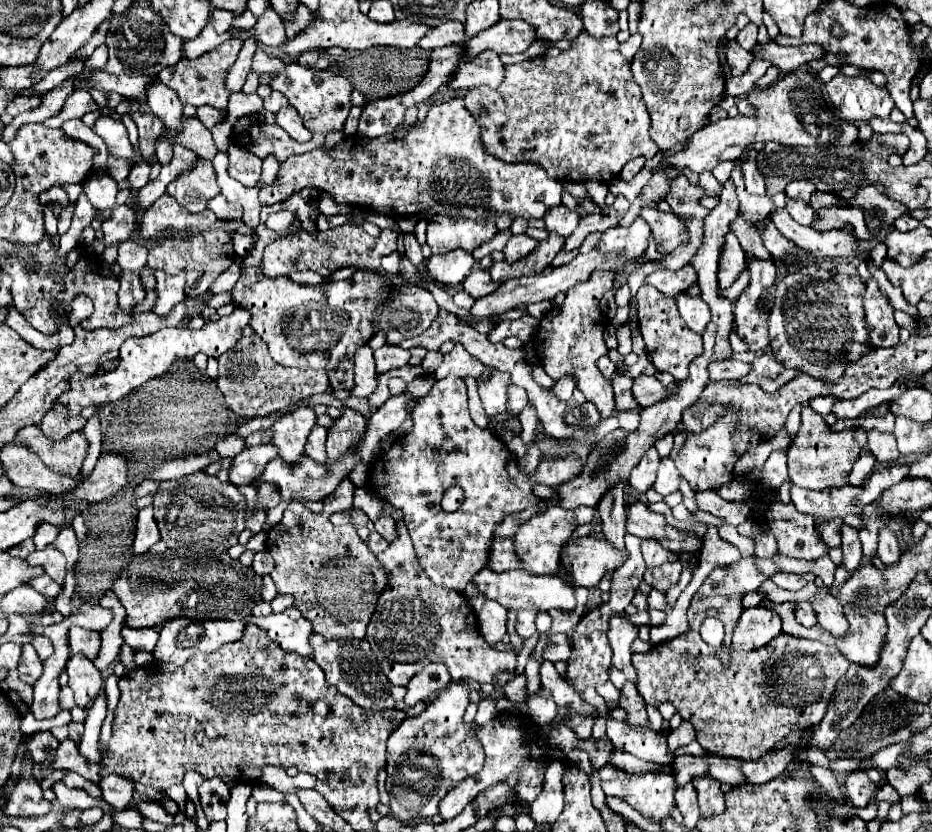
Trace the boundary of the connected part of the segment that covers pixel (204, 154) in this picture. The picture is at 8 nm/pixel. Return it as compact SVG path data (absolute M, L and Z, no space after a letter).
M196 117L192 119L184 119L182 131L176 139L180 145L184 145L186 149L192 149L198 157L212 161L214 155L218 153L216 143L212 139L212 133L202 125L202 121L198 121Z

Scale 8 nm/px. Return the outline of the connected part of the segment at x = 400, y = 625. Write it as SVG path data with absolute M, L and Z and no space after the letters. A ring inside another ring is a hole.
M404 519L396 521L396 541L378 555L380 563L392 573L392 583L376 605L376 613L370 619L366 639L380 661L380 669L394 685L406 685L420 669L438 661L444 663L452 679L474 679L480 685L494 685L500 673L510 673L516 667L516 655L512 651L494 651L480 637L476 615L466 597L452 589L434 585L420 569L412 541Z

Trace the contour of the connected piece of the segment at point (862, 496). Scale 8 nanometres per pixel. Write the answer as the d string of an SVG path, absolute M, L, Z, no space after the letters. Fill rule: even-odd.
M894 465L892 469L876 469L872 473L872 477L860 485L860 487L852 487L852 485L846 485L846 487L840 487L840 489L822 489L822 491L808 491L808 489L800 489L796 485L792 485L790 489L790 499L794 503L794 507L800 511L800 513L808 513L808 515L816 515L816 517L822 517L824 521L834 521L834 519L844 519L846 515L850 513L860 513L864 505L872 503L874 499L878 499L890 485L896 485L900 483L902 479L906 479L908 475L908 467L898 467Z

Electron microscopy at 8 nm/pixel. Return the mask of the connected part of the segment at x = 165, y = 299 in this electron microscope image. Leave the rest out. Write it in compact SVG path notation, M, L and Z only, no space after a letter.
M156 271L156 291L158 295L158 303L152 307L154 313L158 315L166 315L176 303L186 299L184 293L184 283L186 283L186 271L178 271L176 275L166 275L164 271Z

